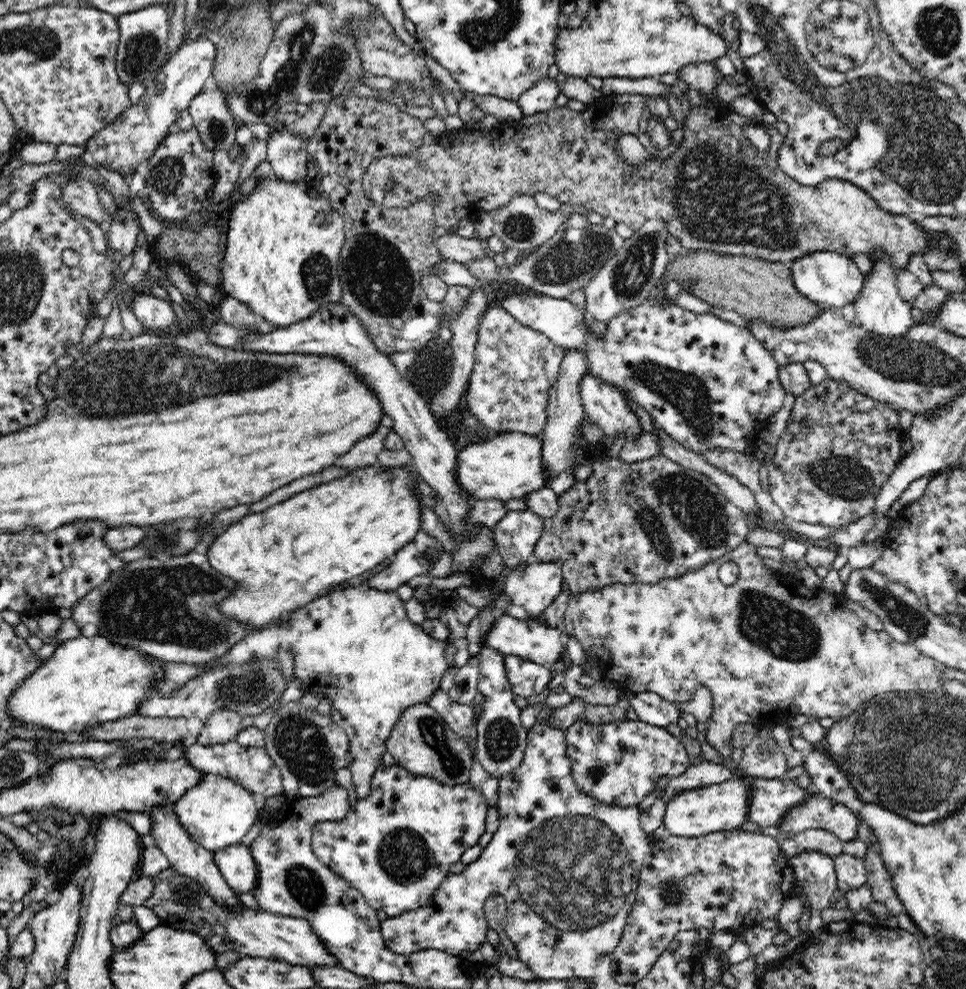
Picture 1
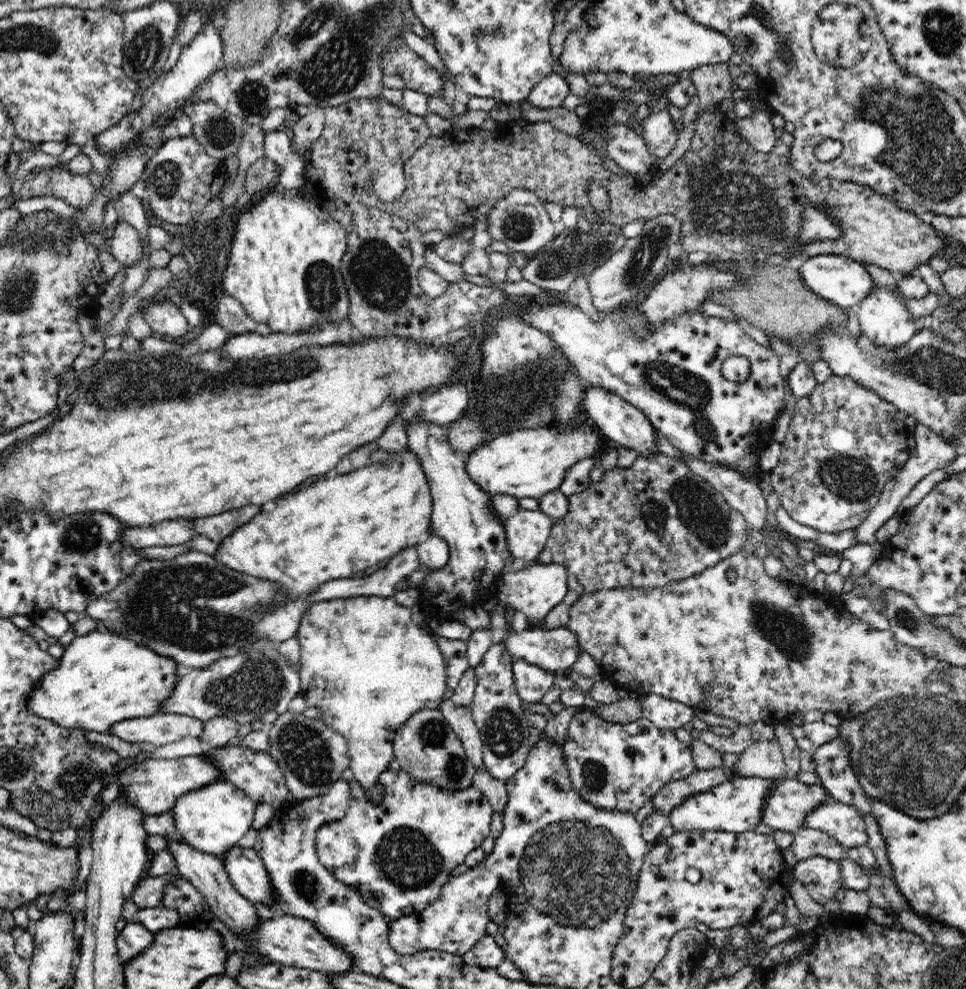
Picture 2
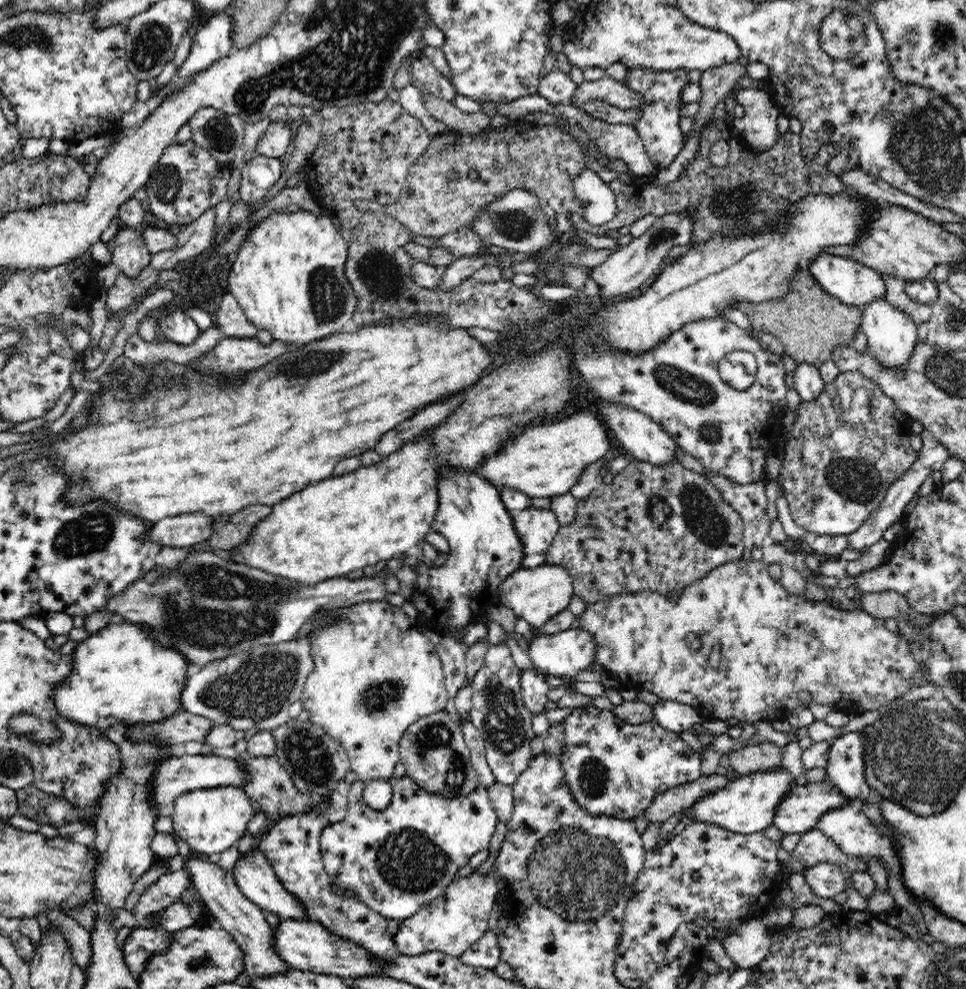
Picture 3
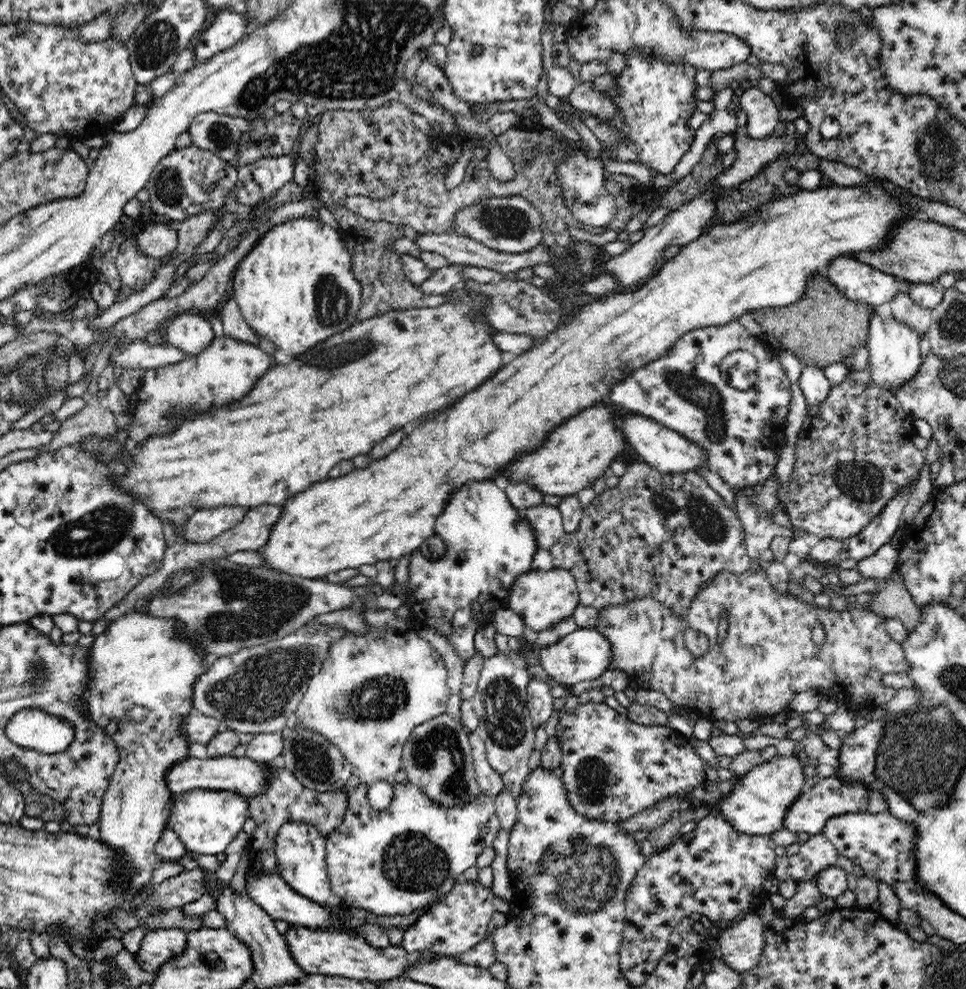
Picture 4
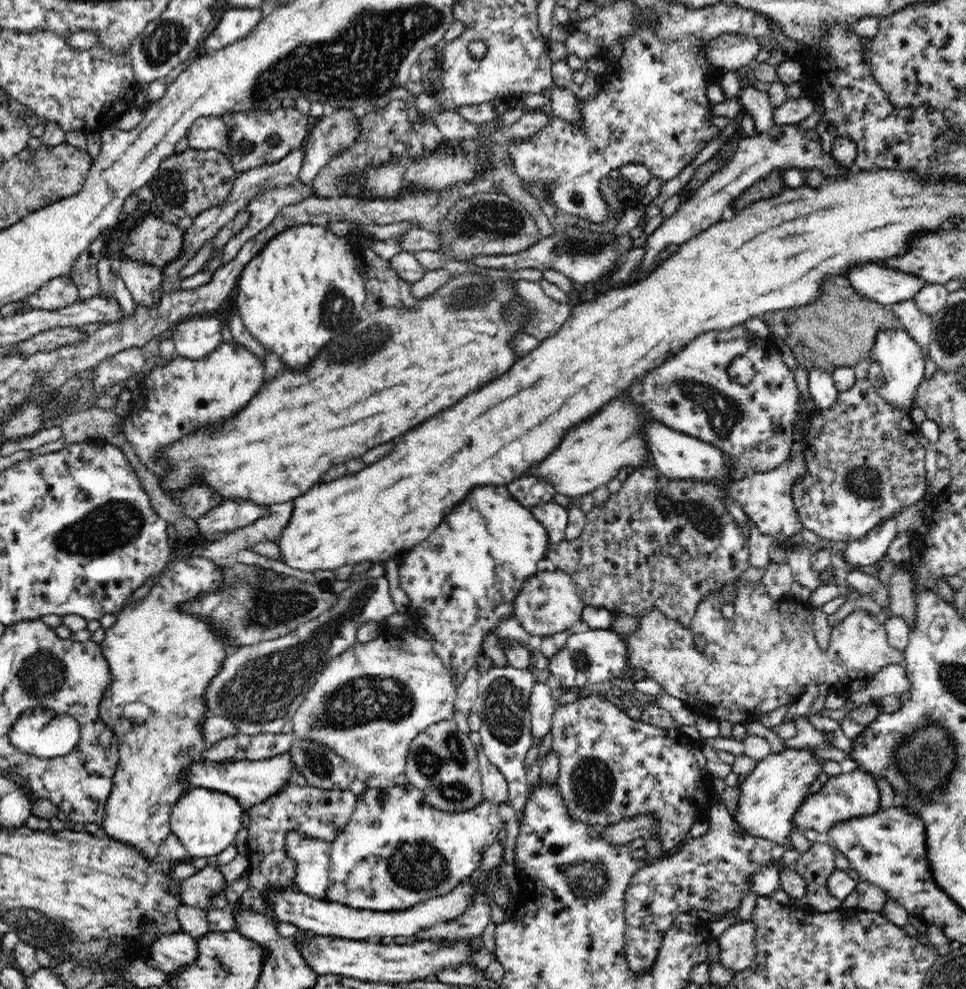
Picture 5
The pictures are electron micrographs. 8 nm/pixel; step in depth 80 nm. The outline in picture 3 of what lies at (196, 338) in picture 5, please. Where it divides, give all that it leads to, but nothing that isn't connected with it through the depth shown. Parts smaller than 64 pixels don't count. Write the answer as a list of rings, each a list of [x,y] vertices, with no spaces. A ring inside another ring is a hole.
[[[180,309],[160,316],[156,324],[158,324],[158,332],[165,340],[179,345],[192,344],[202,332],[194,320]]]

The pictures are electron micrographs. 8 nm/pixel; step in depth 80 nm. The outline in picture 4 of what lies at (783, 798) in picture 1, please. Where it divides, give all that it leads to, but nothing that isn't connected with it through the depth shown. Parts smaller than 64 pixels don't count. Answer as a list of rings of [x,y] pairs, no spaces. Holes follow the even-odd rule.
[[[836,776],[818,780],[813,788],[801,792],[785,814],[784,825],[790,832],[807,832],[810,835],[822,833],[830,818],[844,816],[846,813],[866,813],[869,806],[868,790],[865,781]]]

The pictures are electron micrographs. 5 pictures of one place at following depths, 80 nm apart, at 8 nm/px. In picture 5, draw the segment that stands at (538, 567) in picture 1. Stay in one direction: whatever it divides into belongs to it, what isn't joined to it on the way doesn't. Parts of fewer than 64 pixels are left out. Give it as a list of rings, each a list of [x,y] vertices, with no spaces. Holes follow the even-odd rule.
[[[560,569],[538,571],[522,585],[521,592],[514,604],[515,617],[522,627],[532,636],[546,638],[552,634],[560,634],[564,630],[572,630],[578,620],[581,620],[585,603],[578,596],[575,582],[568,573]]]

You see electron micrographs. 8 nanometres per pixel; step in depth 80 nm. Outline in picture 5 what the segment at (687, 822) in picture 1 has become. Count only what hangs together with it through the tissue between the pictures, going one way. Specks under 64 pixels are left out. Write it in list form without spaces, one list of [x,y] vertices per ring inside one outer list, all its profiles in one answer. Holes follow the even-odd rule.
[[[784,748],[776,754],[770,754],[764,760],[757,762],[756,768],[745,776],[739,784],[737,809],[734,810],[733,819],[749,835],[762,837],[782,846],[787,858],[798,856],[799,853],[790,845],[788,836],[796,830],[793,825],[793,814],[801,802],[810,794],[810,785],[816,778],[820,777],[822,762],[818,764],[809,750],[798,750],[797,748]]]

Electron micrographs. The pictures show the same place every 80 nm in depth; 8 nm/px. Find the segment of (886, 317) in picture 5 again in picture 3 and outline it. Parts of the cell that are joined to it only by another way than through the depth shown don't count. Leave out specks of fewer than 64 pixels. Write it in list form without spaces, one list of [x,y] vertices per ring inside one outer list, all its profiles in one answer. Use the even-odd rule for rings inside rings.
[[[800,270],[793,276],[793,289],[786,298],[758,304],[742,301],[735,308],[749,318],[754,330],[777,337],[784,345],[784,354],[791,356],[797,364],[808,363],[819,368],[832,358],[834,349],[854,342],[855,332],[861,328],[861,310],[822,290],[821,283],[806,270]]]

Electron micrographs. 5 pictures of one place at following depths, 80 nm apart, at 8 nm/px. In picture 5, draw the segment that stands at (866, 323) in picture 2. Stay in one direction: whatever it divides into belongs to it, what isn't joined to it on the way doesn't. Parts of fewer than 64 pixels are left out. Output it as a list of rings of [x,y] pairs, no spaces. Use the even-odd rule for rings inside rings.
[[[898,327],[882,329],[881,332],[878,332],[872,357],[870,357],[868,379],[882,400],[894,405],[894,408],[902,409],[902,412],[910,412],[913,408],[917,386],[924,378],[924,370],[926,368],[920,343],[916,342],[906,329]]]

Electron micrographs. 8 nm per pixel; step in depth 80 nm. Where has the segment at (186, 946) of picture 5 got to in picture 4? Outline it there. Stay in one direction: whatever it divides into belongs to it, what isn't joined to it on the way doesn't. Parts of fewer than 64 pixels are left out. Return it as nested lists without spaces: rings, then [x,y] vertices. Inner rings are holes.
[[[180,928],[148,931],[144,938],[142,938],[140,949],[133,954],[138,966],[140,966],[142,970],[146,970],[146,972],[155,972],[158,966],[164,964],[167,960],[170,960],[170,957],[182,954],[187,943],[186,933],[187,931]]]

